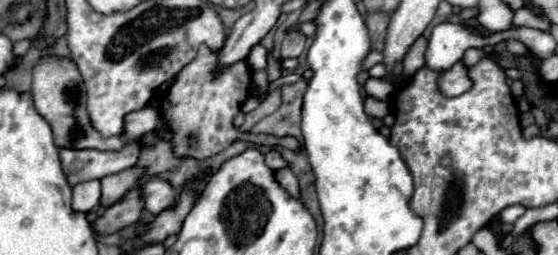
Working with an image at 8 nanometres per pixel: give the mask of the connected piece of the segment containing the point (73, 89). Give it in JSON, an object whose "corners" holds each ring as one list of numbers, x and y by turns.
{"corners":[[43,58,35,70,33,70,33,102,37,112,49,122,53,130,55,144,59,148,95,148,95,150,119,150,123,148,125,140,123,136,115,138,103,138,89,120,89,114,85,110,87,94,81,80,81,74,77,66,71,60,59,60,59,58]]}

